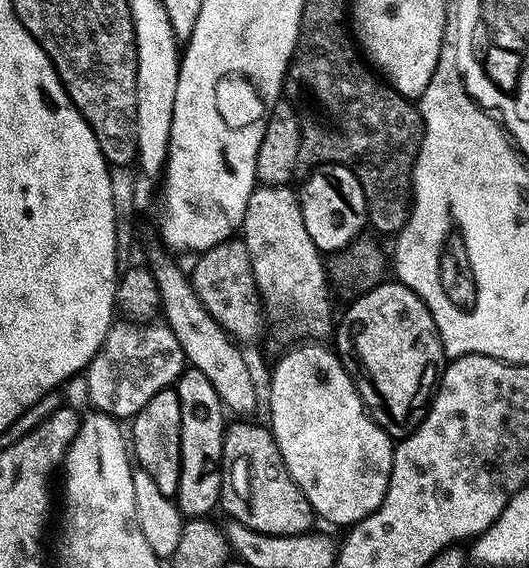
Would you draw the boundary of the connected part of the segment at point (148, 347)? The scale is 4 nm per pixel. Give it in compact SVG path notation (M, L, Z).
M119 320L109 327L99 352L86 367L86 399L100 413L132 418L156 392L172 387L186 366L185 353L168 323L149 322L143 325Z

